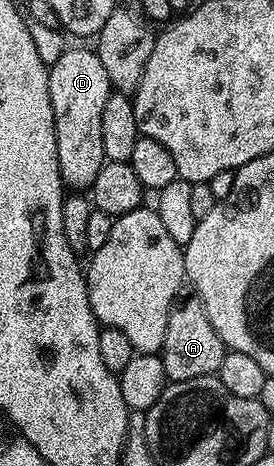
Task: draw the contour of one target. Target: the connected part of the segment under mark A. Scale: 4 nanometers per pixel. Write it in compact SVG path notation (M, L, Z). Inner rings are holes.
M196 293L190 299L178 298L167 317L167 333L163 333L163 345L160 357L163 361L165 377L169 383L191 381L195 377L216 375L219 365L223 365L223 357L227 348L225 342L215 333L215 325L207 317L207 309L203 309L203 301Z

